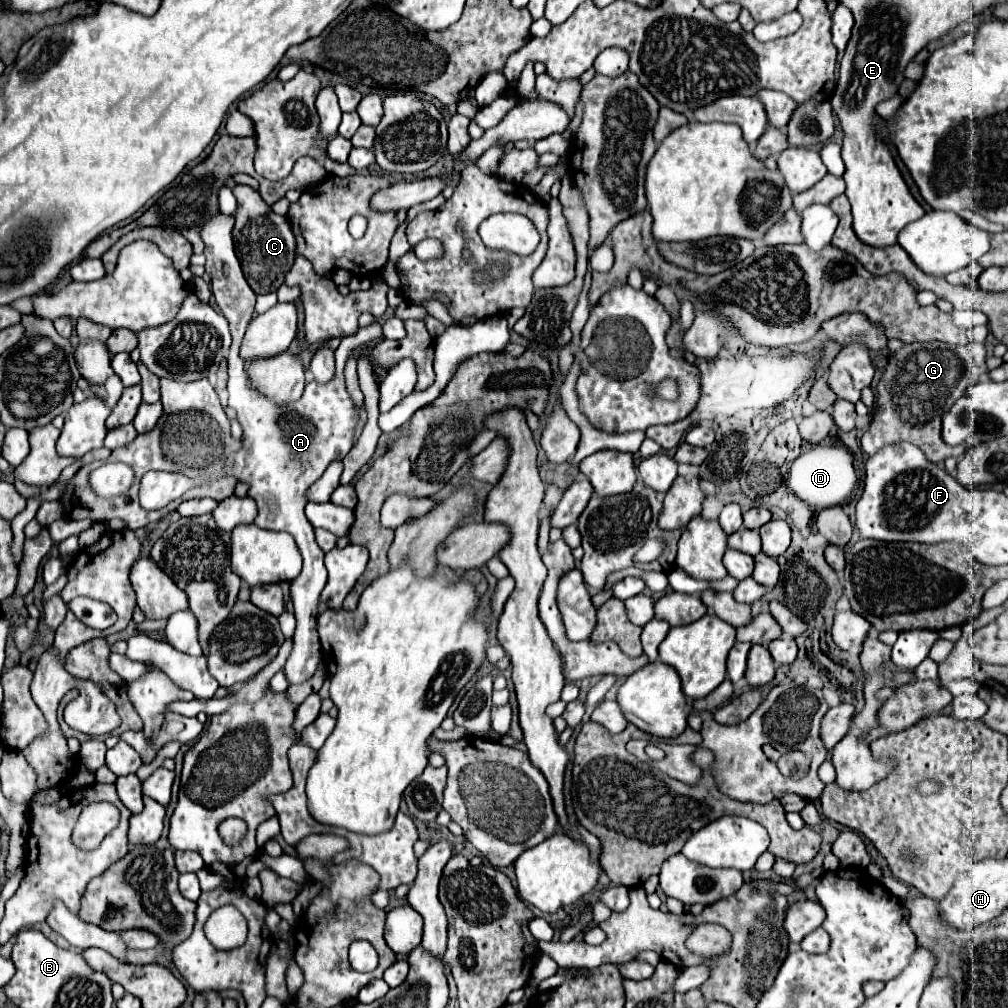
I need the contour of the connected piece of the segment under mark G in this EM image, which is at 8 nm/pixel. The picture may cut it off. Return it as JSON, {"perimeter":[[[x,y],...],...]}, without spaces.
{"perimeter":[[[941,341],[931,343],[911,343],[905,345],[899,353],[889,357],[887,369],[877,385],[877,409],[871,421],[871,427],[861,437],[863,451],[871,457],[879,449],[891,443],[907,441],[917,445],[927,459],[941,463],[947,457],[961,457],[965,445],[947,447],[941,439],[941,417],[951,409],[955,399],[963,397],[969,385],[979,381],[979,375],[985,371],[985,345],[971,341],[965,347],[947,345]]]}

